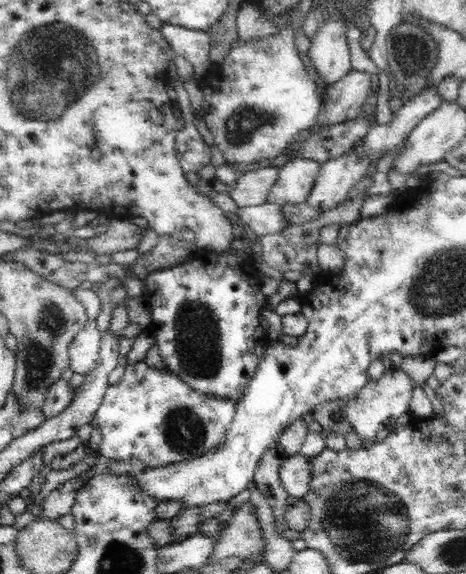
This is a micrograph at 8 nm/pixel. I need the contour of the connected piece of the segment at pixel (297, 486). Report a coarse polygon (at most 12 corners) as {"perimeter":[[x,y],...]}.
{"perimeter":[[308,458],[280,462],[278,477],[289,496],[303,499],[312,479]]}

